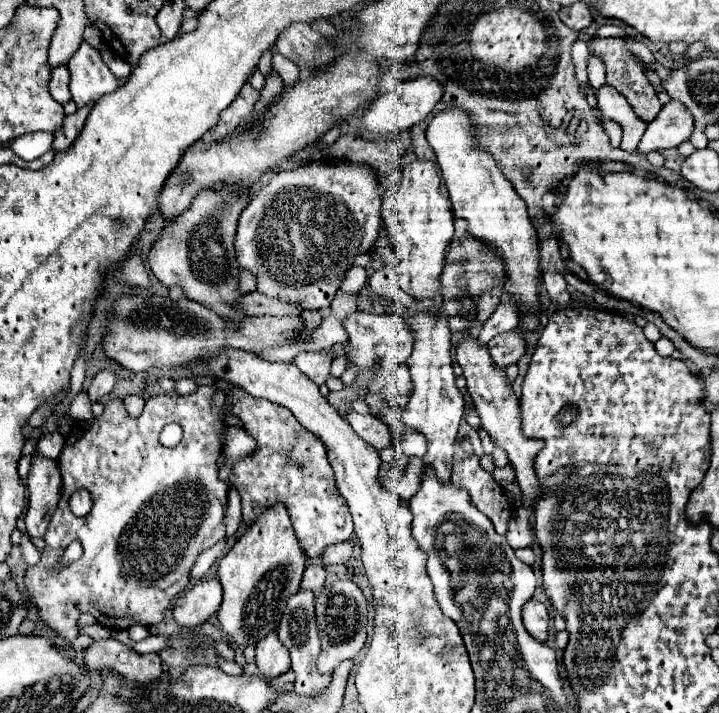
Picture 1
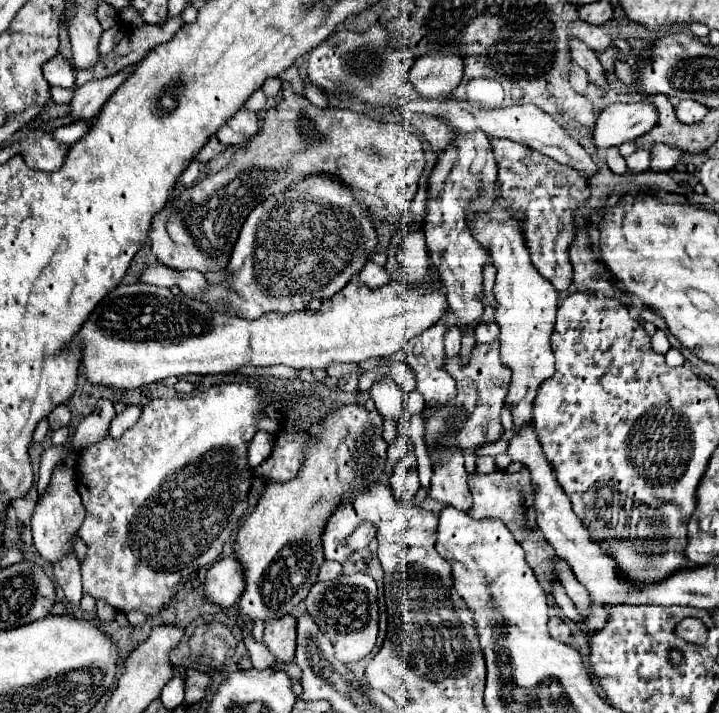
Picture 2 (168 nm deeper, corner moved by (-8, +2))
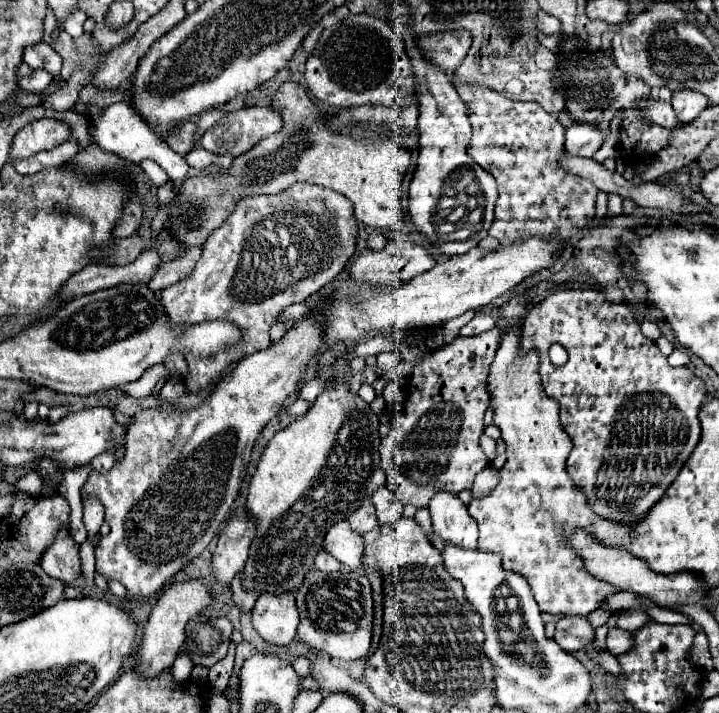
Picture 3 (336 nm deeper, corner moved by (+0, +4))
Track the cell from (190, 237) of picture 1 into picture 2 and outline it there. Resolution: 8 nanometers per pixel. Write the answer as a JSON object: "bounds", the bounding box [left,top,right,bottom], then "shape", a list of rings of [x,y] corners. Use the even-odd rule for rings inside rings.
{"bounds":[150,88,424,270],"shape":[[[284,88],[284,100],[266,112],[260,134],[252,138],[246,146],[238,148],[232,156],[232,162],[224,170],[208,174],[192,188],[186,188],[178,198],[172,198],[154,216],[150,226],[152,252],[162,264],[174,270],[224,270],[228,266],[230,252],[240,234],[240,228],[252,208],[264,202],[264,198],[286,190],[288,186],[292,186],[292,182],[300,182],[312,174],[328,174],[332,178],[338,178],[344,186],[352,190],[354,198],[370,210],[374,222],[398,224],[406,216],[410,216],[410,204],[418,190],[418,178],[422,170],[424,152],[420,148],[420,140],[402,124],[376,122],[366,114],[344,108],[318,108],[304,96],[292,92],[292,88]]]}

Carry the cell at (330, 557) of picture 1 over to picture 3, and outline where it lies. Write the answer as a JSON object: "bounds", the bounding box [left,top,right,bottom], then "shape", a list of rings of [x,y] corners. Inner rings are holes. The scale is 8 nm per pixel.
{"bounds":[348,500,378,536],"shape":[[[366,500],[366,502],[348,518],[348,522],[350,522],[352,530],[354,530],[356,534],[360,534],[360,536],[364,536],[366,532],[378,528],[378,518],[376,518],[376,514],[374,514],[372,502]]]}

